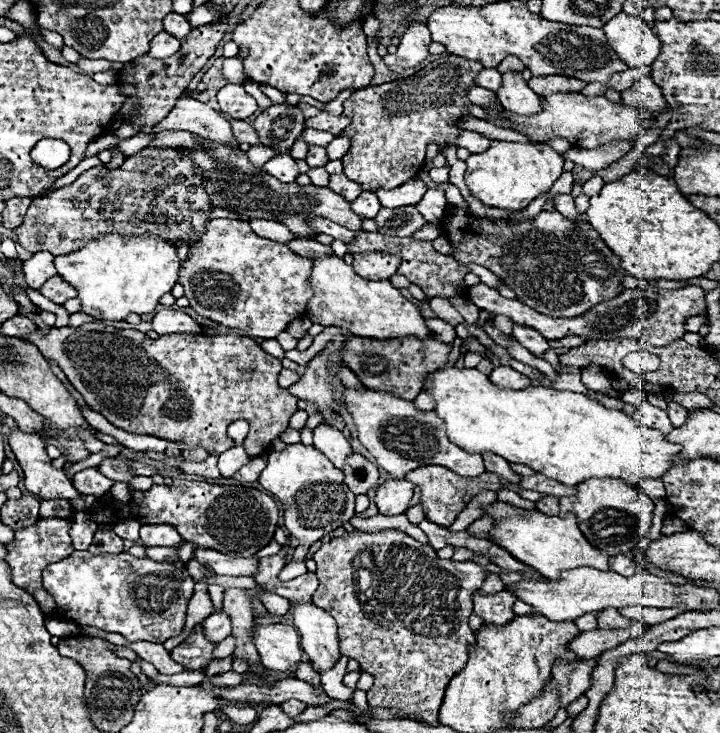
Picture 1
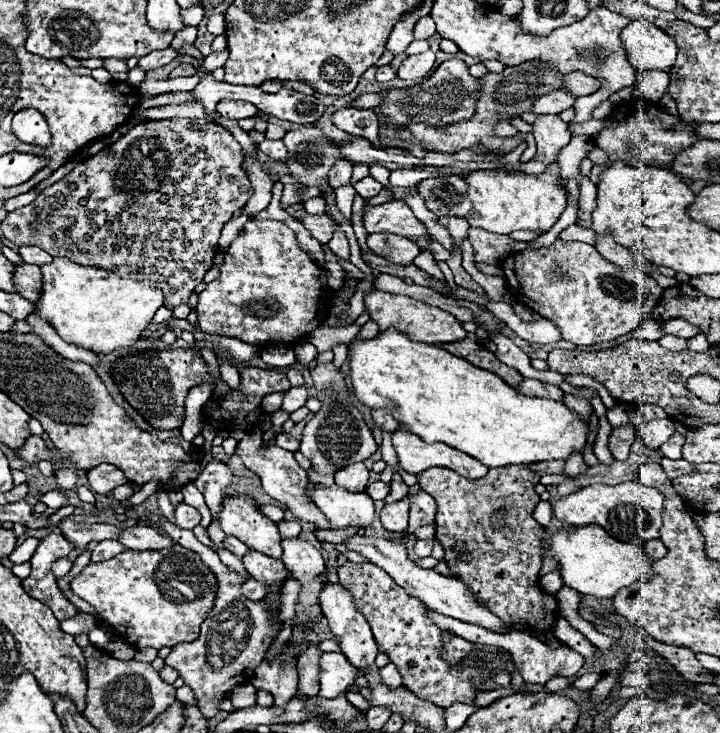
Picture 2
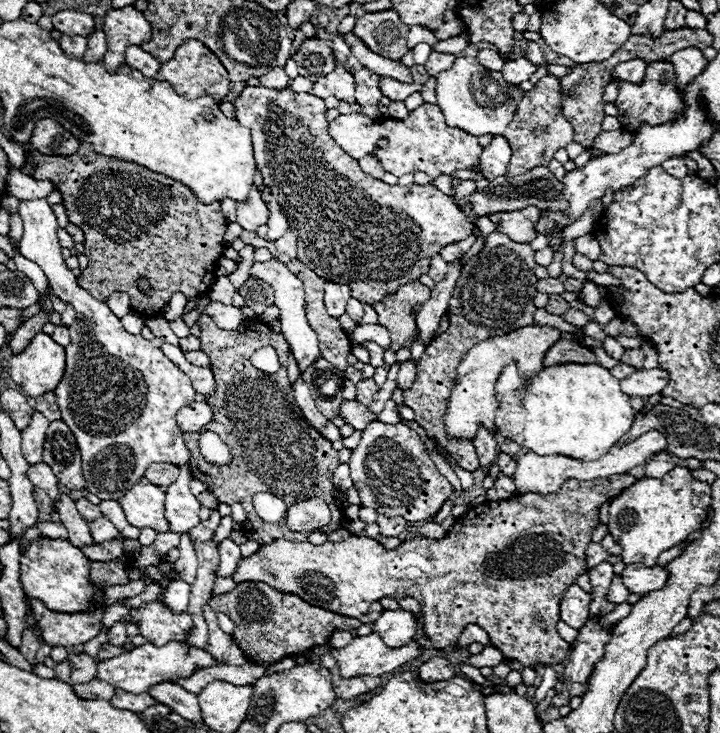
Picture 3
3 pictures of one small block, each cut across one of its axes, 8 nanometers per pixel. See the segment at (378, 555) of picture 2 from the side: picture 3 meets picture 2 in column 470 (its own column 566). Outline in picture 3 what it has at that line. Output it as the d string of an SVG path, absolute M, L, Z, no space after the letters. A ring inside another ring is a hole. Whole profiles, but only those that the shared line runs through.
M570 586L564 594L564 600L560 602L560 620L572 626L574 630L580 630L590 614L590 594L586 594L580 586Z

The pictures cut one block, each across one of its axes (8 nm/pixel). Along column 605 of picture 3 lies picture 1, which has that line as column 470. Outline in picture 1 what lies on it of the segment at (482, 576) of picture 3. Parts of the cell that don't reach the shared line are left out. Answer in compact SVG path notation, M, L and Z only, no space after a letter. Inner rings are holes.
M422 466L420 470L408 472L406 480L410 480L412 484L418 484L422 488L420 500L426 510L426 518L440 526L450 526L456 520L456 516L474 500L476 494L480 494L484 490L500 492L504 488L500 478L492 472L484 472L484 474L480 474L480 478L460 478L456 472L444 470L444 466Z

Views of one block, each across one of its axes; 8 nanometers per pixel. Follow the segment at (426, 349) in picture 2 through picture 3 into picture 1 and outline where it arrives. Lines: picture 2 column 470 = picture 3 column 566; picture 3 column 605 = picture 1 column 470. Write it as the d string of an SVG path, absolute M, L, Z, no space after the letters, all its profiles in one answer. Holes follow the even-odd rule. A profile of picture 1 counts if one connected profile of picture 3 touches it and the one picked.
M450 366L444 370L434 370L424 376L424 392L436 400L434 412L448 426L448 438L456 446L470 454L492 452L514 464L526 464L536 472L546 474L564 484L580 484L588 478L618 478L630 486L638 486L646 476L660 478L670 464L686 464L690 460L676 458L682 450L680 444L666 442L664 434L654 428L638 424L634 418L626 416L622 410L606 408L580 392L554 390L544 386L530 386L526 390L510 390L488 382L488 376L476 368Z

